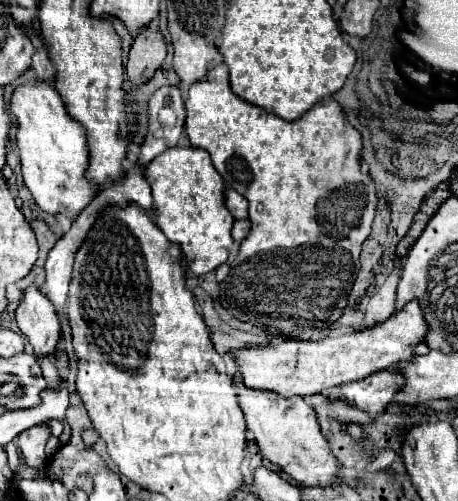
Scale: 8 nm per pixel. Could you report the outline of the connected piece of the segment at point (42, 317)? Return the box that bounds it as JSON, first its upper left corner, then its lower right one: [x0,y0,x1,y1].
[16,284,60,358]

